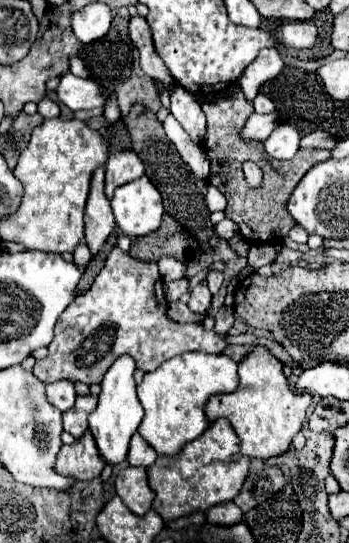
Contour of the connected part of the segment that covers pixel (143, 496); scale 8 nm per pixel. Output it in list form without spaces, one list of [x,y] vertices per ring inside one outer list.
[[[129,466],[121,470],[115,480],[115,490],[125,506],[135,514],[145,514],[155,498],[155,492],[147,484],[147,468],[143,466]]]

